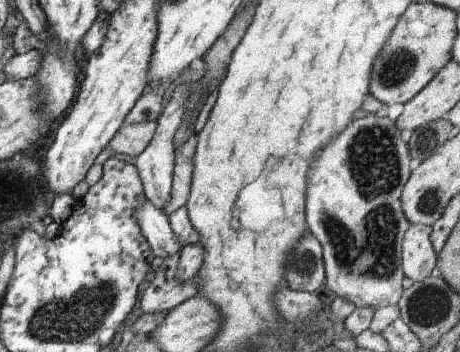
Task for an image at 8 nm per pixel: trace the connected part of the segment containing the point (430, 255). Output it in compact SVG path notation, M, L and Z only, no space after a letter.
M411 225L402 244L403 274L413 281L432 277L437 268L437 254L430 242L431 226Z

